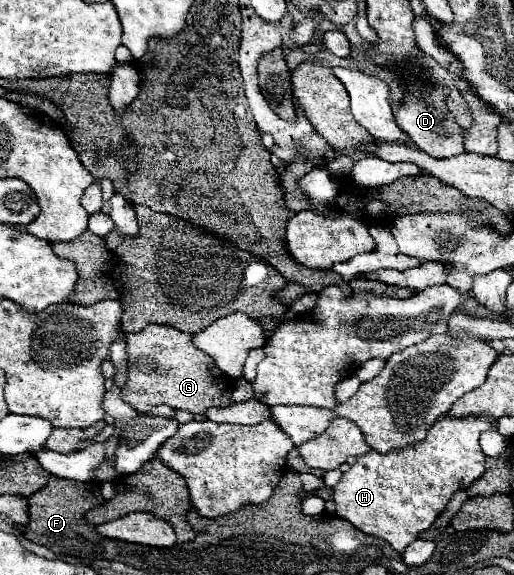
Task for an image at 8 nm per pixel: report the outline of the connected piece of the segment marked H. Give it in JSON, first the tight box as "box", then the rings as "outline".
{"box":[333,417,497,553],"outline":[[[441,417],[427,433],[427,437],[415,445],[405,449],[395,449],[389,453],[369,451],[355,459],[351,469],[343,473],[341,481],[333,487],[333,501],[337,505],[335,513],[347,519],[359,531],[385,539],[395,551],[403,553],[409,543],[413,543],[419,533],[427,531],[431,523],[443,513],[453,493],[467,489],[477,477],[481,477],[485,469],[485,455],[479,447],[479,435],[491,427],[497,427],[497,421],[479,419],[479,417],[463,417],[463,419],[449,419]]]}

